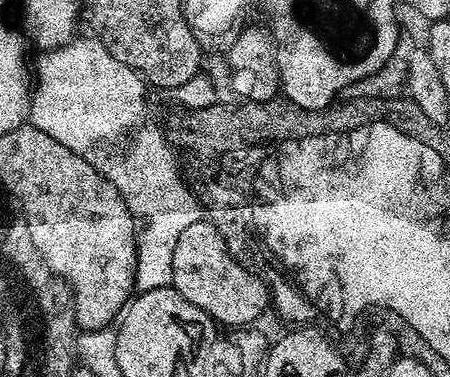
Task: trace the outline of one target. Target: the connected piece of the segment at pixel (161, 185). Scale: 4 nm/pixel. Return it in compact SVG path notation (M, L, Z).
M75 37L73 42L41 55L43 58L38 62L38 70L36 66L36 81L32 86L28 122L40 128L40 132L48 132L52 140L60 140L64 148L72 148L72 152L91 162L120 190L128 208L140 223L134 285L139 291L164 288L174 281L172 256L176 252L176 243L180 241L180 236L184 236L184 228L203 221L203 205L198 201L198 195L190 189L180 169L175 147L171 146L163 127L153 126L146 115L147 83L132 68L120 64L120 60L109 54L97 38L82 37Z

